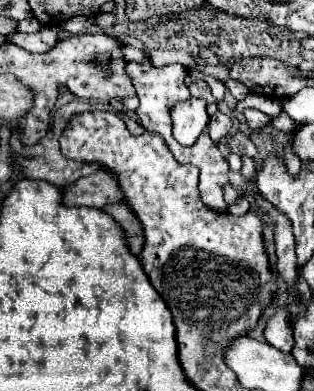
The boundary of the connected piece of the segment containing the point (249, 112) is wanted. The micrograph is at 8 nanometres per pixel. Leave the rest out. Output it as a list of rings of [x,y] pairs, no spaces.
[[[245,108],[243,114],[245,114],[247,126],[249,126],[251,132],[261,132],[263,128],[267,128],[267,126],[271,124],[269,116],[265,116],[263,112],[257,112],[257,110],[253,110],[253,108]]]

